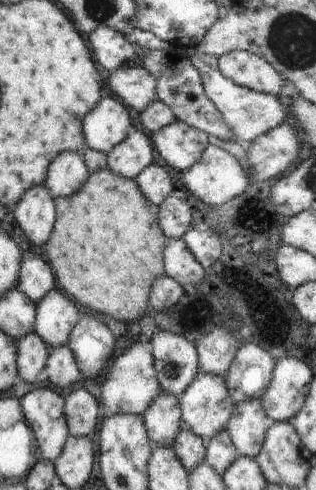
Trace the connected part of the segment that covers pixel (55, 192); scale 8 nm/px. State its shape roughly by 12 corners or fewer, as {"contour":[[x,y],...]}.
{"contour":[[81,152],[50,162],[45,186],[52,198],[77,192],[90,175]]}

